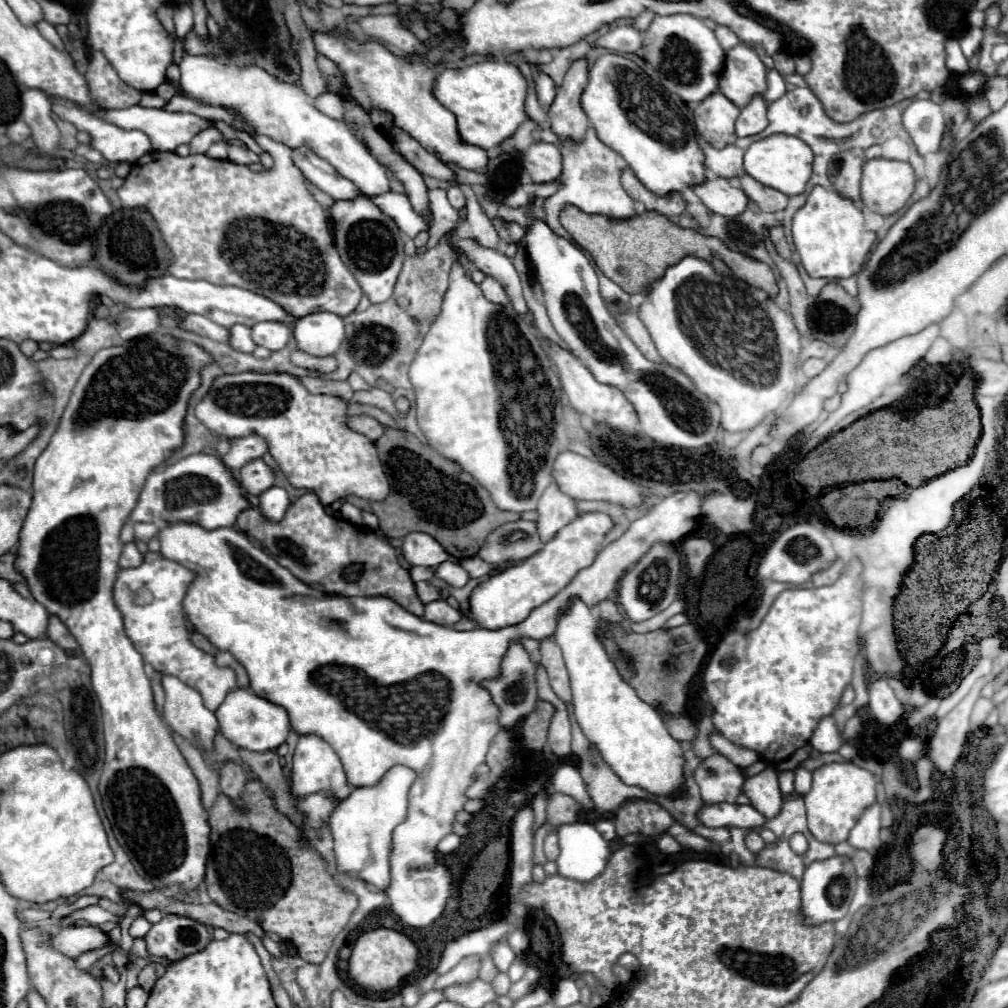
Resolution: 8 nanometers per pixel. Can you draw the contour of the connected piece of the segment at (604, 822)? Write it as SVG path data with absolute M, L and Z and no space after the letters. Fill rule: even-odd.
M600 819L600 821L596 823L596 827L598 827L600 835L602 835L606 841L612 841L612 839L616 837L616 833L614 833L614 823L612 823L610 819Z

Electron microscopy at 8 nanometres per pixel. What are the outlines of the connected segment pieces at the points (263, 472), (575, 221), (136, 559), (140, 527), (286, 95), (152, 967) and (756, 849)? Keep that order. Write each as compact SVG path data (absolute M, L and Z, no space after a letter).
M254 459L240 469L240 483L250 495L260 495L274 485L274 471L262 459Z
M566 207L560 213L560 221L564 229L572 235L572 239L594 257L600 271L632 295L648 293L648 287L658 281L668 267L690 255L708 261L718 275L740 279L750 287L766 291L770 299L778 295L776 277L766 263L758 263L754 259L746 259L746 255L730 251L720 239L700 235L692 229L682 229L670 223L670 219L666 219L664 215L642 213L628 221L610 221L602 215L588 215L576 207Z
M126 543L122 557L120 557L120 567L132 569L132 567L140 567L140 565L142 565L142 553L138 551L138 547L134 543Z
M136 523L134 525L134 533L136 533L138 541L148 543L158 533L158 525L154 525L154 523Z
M184 53L180 61L180 71L182 71L180 85L186 97L196 97L202 99L204 103L220 107L230 105L238 109L244 115L244 119L250 125L254 125L258 133L268 135L274 141L280 141L292 149L300 145L310 147L316 155L332 163L332 167L340 175L350 179L368 197L378 197L390 191L386 169L370 155L370 151L358 139L354 139L344 121L336 121L320 113L312 105L312 101L306 99L302 87L290 87L274 79L260 67L236 67L234 63L220 65L216 59L208 55Z
M158 963L146 965L146 967L140 971L140 975L138 975L140 987L142 987L146 993L150 993L152 987L156 985L156 981L158 981L164 973L166 973L166 967L164 967L164 965L158 965Z
M750 831L744 841L746 841L746 847L748 847L752 853L756 853L756 855L764 849L764 841L762 841L762 837L758 835L758 831Z

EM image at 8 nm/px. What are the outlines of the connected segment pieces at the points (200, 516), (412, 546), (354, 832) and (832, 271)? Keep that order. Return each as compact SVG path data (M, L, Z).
M196 453L168 465L164 471L152 471L144 483L144 489L138 497L138 505L132 511L130 519L134 523L152 519L164 519L170 523L186 521L198 523L206 529L218 529L234 527L238 515L248 507L252 507L252 503L246 499L238 479L222 463L222 459L208 453Z
M428 533L406 535L402 553L410 565L424 565L424 567L438 567L440 563L448 561L448 557L450 557L444 551L444 547Z
M392 767L382 783L374 787L358 787L350 793L348 799L338 803L330 817L330 831L334 837L334 857L340 875L358 877L366 883L386 889L390 883L390 843L392 831L406 819L408 791L414 783L414 771L408 767Z
M814 187L806 205L796 211L792 221L792 237L802 265L810 277L842 279L856 275L876 241L876 233L864 227L864 213L858 203L842 197L832 187Z

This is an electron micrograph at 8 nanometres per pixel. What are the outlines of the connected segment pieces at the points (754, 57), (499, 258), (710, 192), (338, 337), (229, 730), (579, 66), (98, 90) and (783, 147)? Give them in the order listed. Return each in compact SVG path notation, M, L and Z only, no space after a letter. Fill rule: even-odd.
M740 43L726 53L726 65L720 79L720 93L734 105L746 107L752 97L766 93L768 67L758 57L756 49Z
M456 231L450 233L452 235L452 245L458 247L460 251L464 251L468 255L468 259L486 275L494 277L508 293L510 303L514 307L514 311L528 323L532 323L532 313L522 297L522 285L520 285L520 277L512 265L512 261L498 253L498 251L490 251L486 247L478 247L478 243L474 243L472 239L464 239L460 237Z
M710 179L702 187L694 187L694 193L710 211L724 217L738 217L748 207L746 193L728 179Z
M314 313L296 321L294 339L298 349L326 357L334 355L344 339L344 323L342 317L334 313Z
M248 689L232 691L224 699L222 707L218 707L216 715L218 715L218 723L220 723L220 733L240 749L250 749L250 751L276 749L278 745L282 745L286 741L288 731L290 731L288 713L280 705L270 703L270 701L254 695Z
M582 57L572 63L570 71L564 77L564 83L558 87L556 101L552 103L548 117L552 121L552 131L562 139L582 139L588 129L588 115L580 105L580 97L588 85L588 59Z
M102 51L90 53L90 65L84 77L88 81L92 101L102 109L124 109L138 105L142 99L142 91L126 85Z
M772 135L748 147L744 155L744 171L762 185L778 189L784 195L800 195L804 193L806 183L812 175L812 161L814 153L802 139L790 135Z

